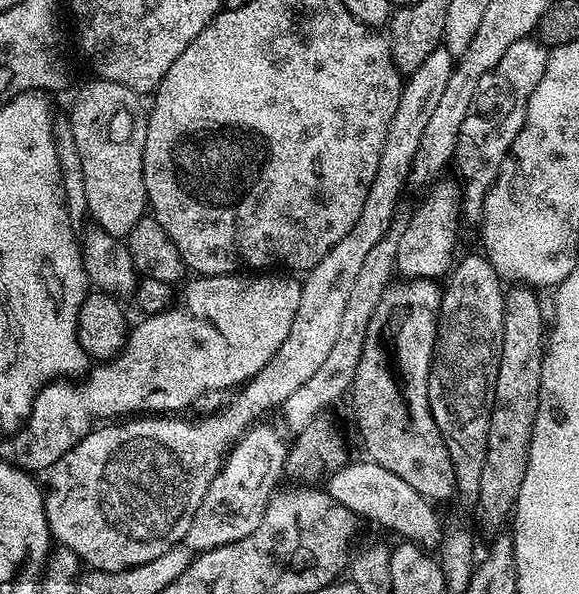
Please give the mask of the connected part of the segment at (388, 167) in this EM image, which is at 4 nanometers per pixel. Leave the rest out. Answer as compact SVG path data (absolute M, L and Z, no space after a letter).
M449 55L439 56L425 58L417 70L404 78L399 107L395 107L395 115L391 115L383 151L379 155L379 168L375 171L375 179L371 181L371 187L367 191L363 212L355 221L355 227L351 227L351 231L347 231L347 235L343 235L343 239L339 239L339 243L335 243L335 247L331 247L331 251L323 255L320 263L304 274L299 311L295 311L291 331L287 339L283 339L279 351L275 351L275 355L263 367L263 371L255 374L230 396L234 397L230 399L226 409L221 409L202 421L184 421L181 415L141 415L136 419L122 420L120 423L105 423L94 427L82 441L71 447L71 451L67 451L67 455L63 455L63 459L59 459L59 463L55 463L53 468L48 470L45 514L52 540L57 545L66 545L68 549L75 551L75 555L79 555L90 570L118 573L136 565L145 565L151 559L159 559L163 551L185 540L193 526L195 511L199 511L203 495L207 495L207 491L213 488L213 479L220 474L230 448L237 444L246 429L266 416L264 413L268 409L276 410L322 366L335 344L335 339L338 338L343 311L346 310L351 287L362 270L363 259L367 251L375 246L375 243L379 243L381 237L391 228L397 199L407 187L413 156L415 151L419 151L419 139L423 139L427 122L430 121L431 114L434 113L435 106L447 87L447 79L451 79L454 58Z

